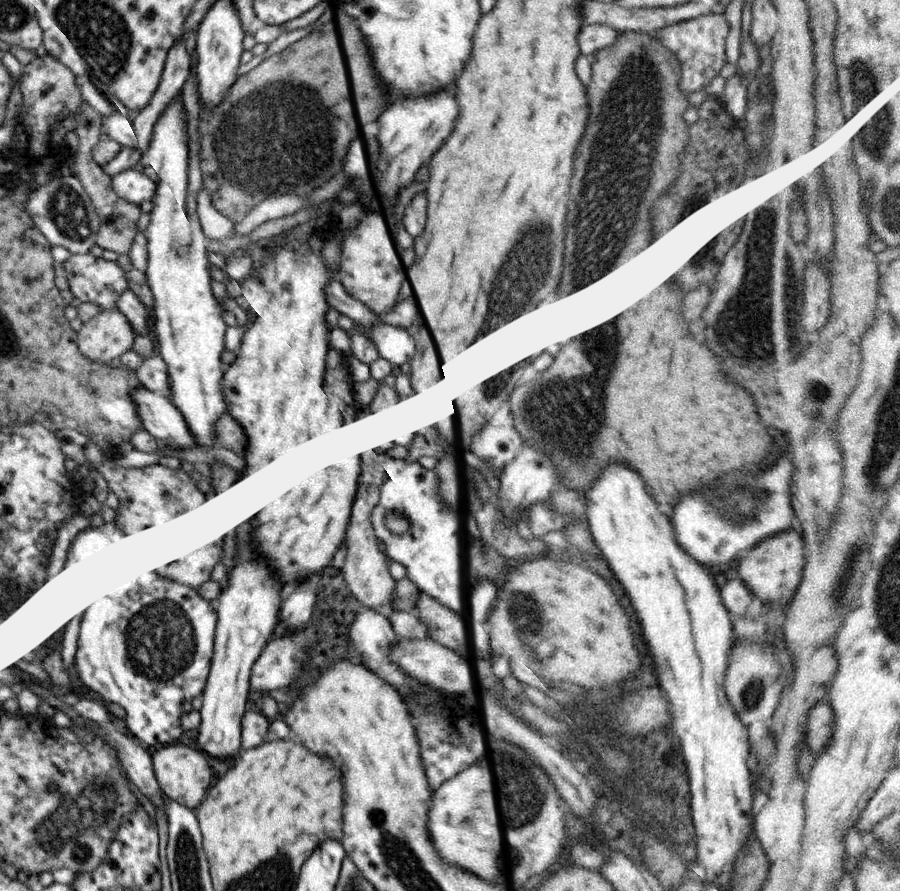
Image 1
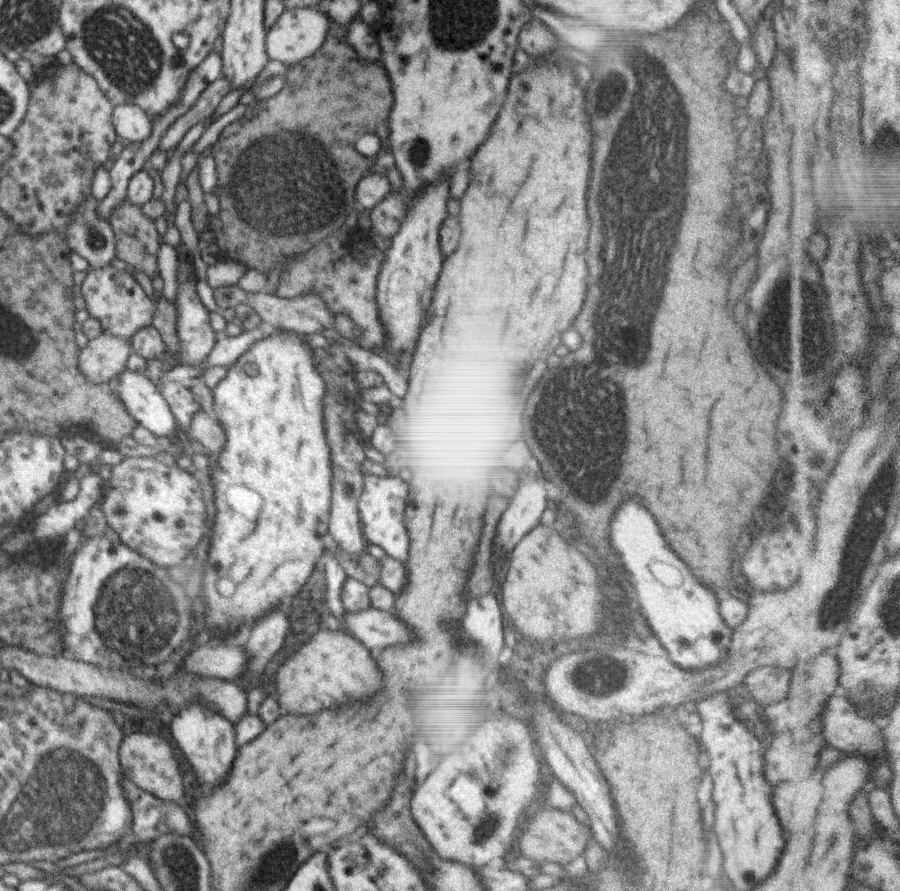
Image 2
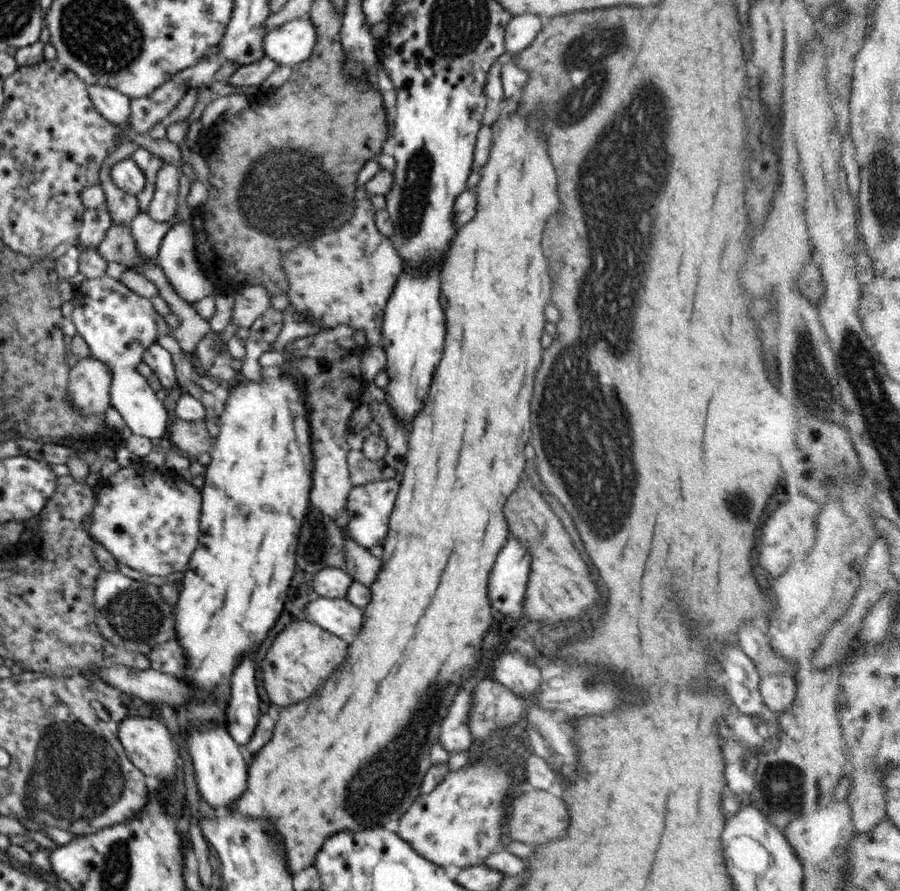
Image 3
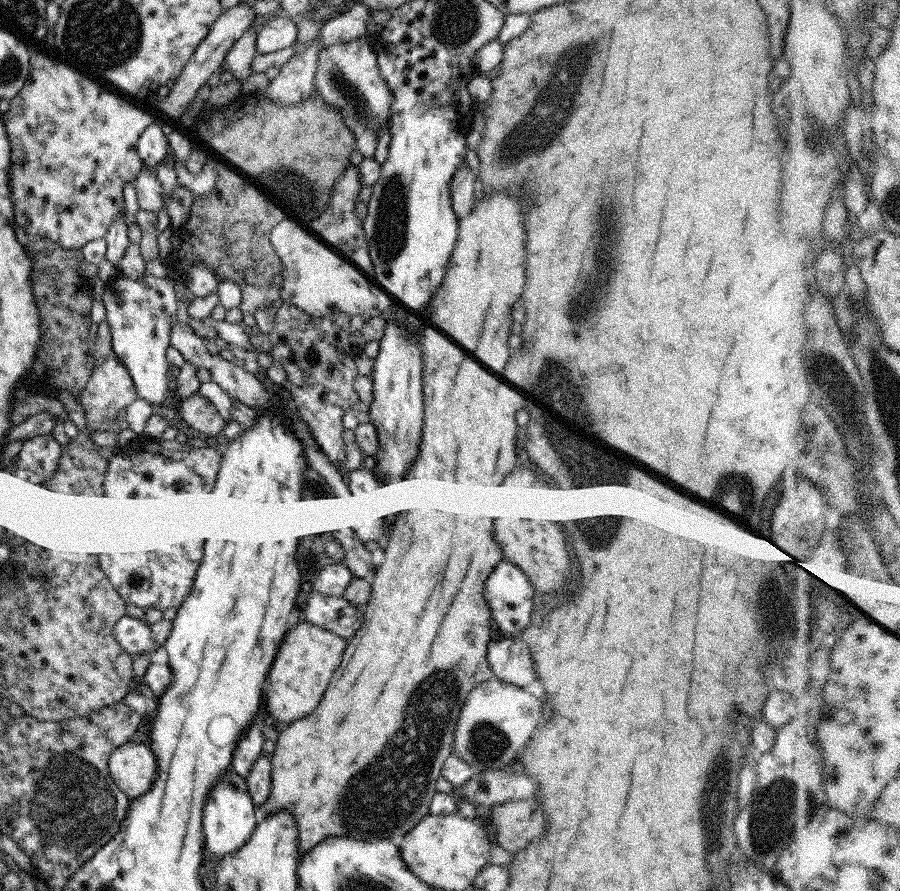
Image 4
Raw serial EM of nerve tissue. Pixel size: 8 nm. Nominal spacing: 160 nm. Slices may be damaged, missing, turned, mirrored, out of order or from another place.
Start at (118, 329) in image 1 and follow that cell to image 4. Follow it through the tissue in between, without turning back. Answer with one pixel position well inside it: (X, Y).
(110, 390)

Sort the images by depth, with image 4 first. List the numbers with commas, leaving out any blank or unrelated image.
4, 3, 2, 1

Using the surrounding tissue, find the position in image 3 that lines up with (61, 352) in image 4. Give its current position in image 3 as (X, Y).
(41, 369)

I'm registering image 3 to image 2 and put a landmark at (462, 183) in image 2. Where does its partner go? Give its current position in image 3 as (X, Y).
(465, 176)

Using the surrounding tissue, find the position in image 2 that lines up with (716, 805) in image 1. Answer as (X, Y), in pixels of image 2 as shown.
(730, 772)

